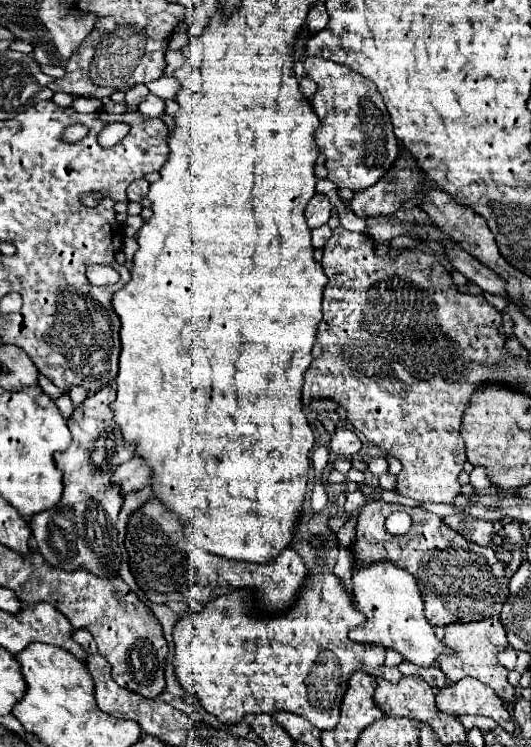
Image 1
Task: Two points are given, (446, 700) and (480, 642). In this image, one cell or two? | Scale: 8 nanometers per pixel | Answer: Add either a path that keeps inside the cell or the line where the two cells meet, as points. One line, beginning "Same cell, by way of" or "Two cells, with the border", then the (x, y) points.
Two cells, with the border (450, 684), (462, 681), (465, 677), (473, 677), (473, 679), (478, 679), (481, 683), (488, 685), (496, 695)

